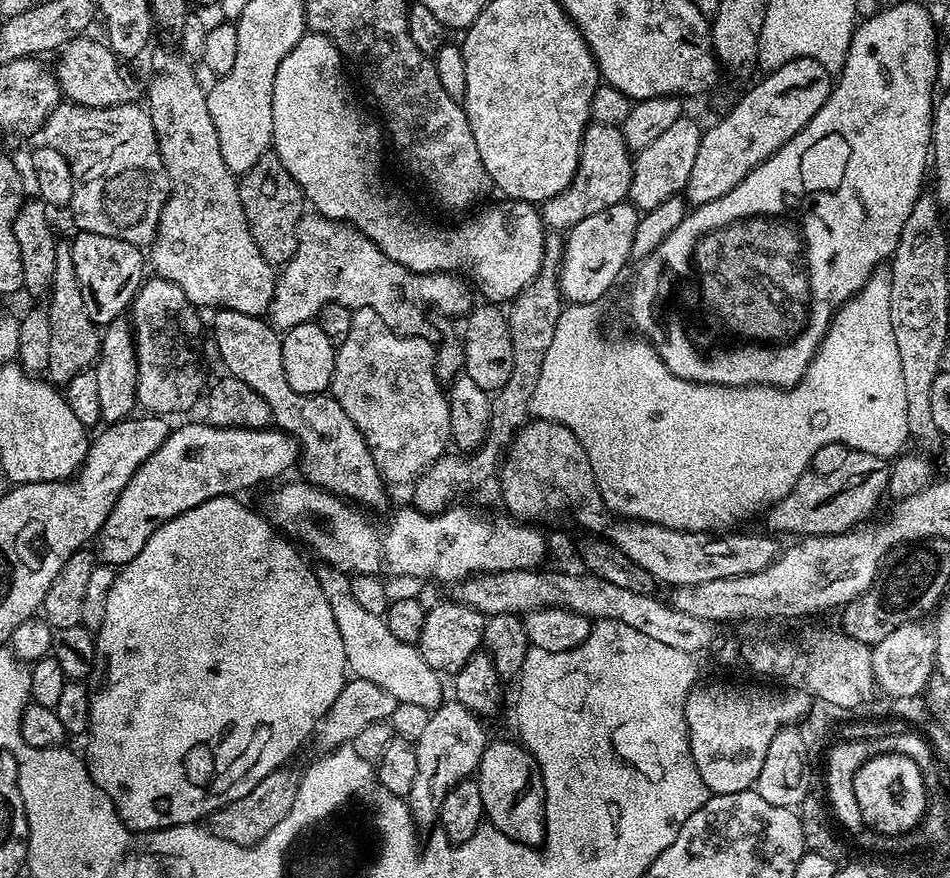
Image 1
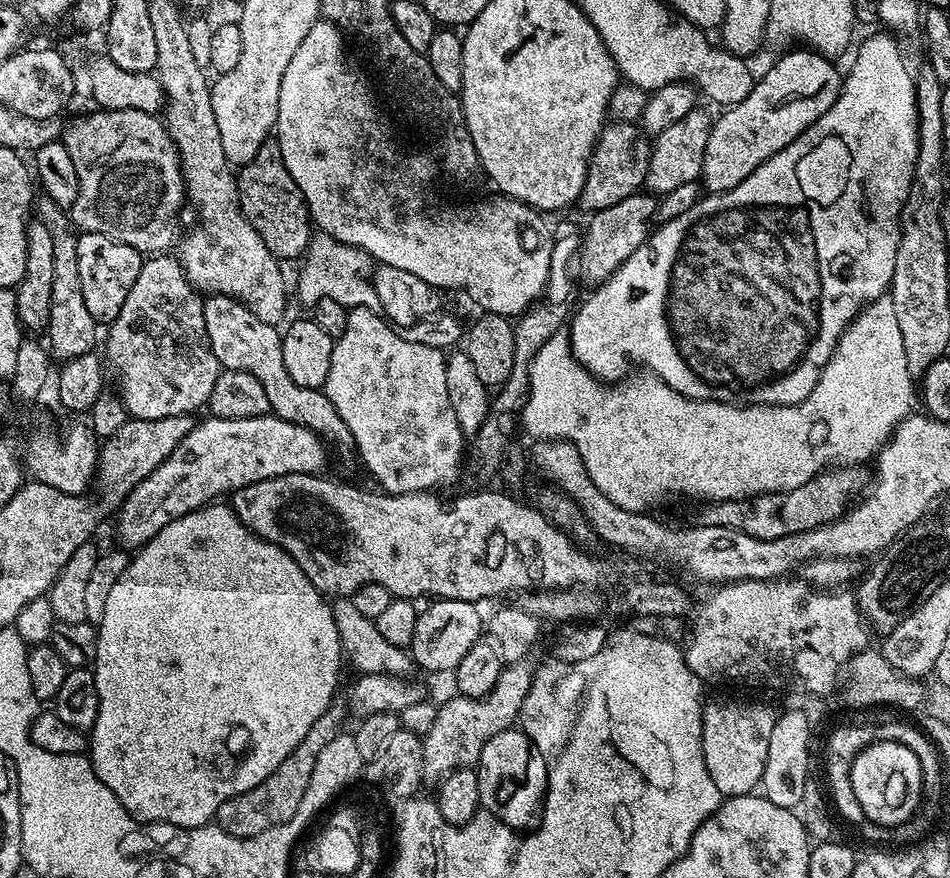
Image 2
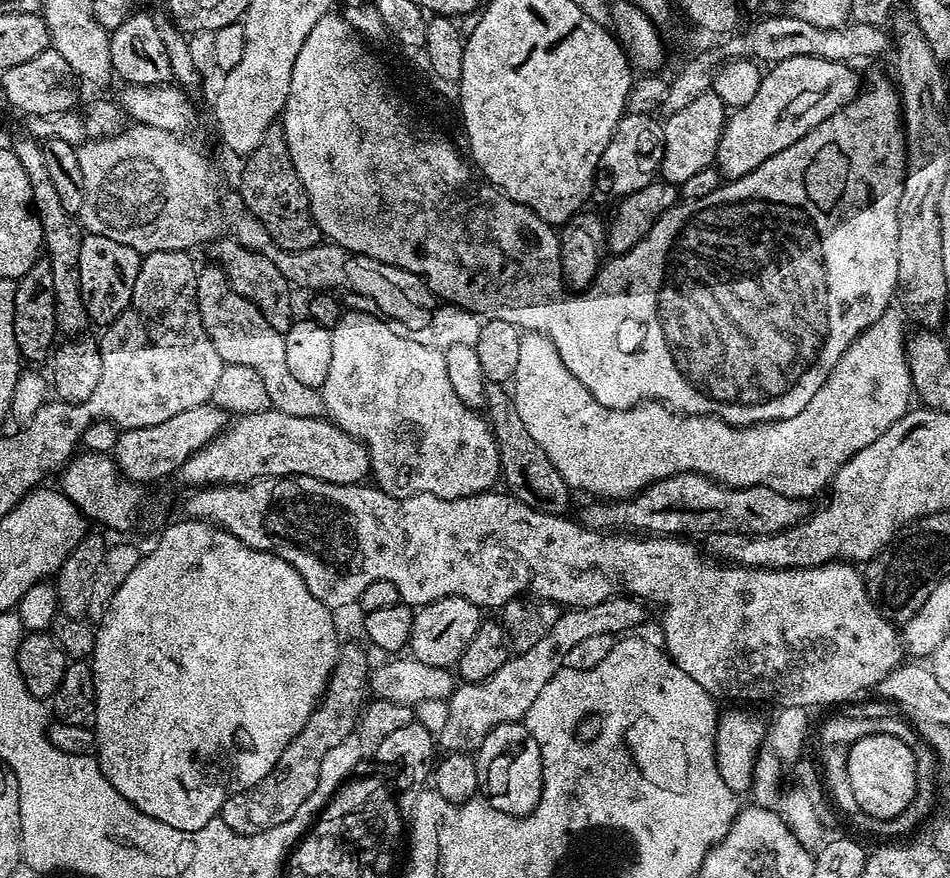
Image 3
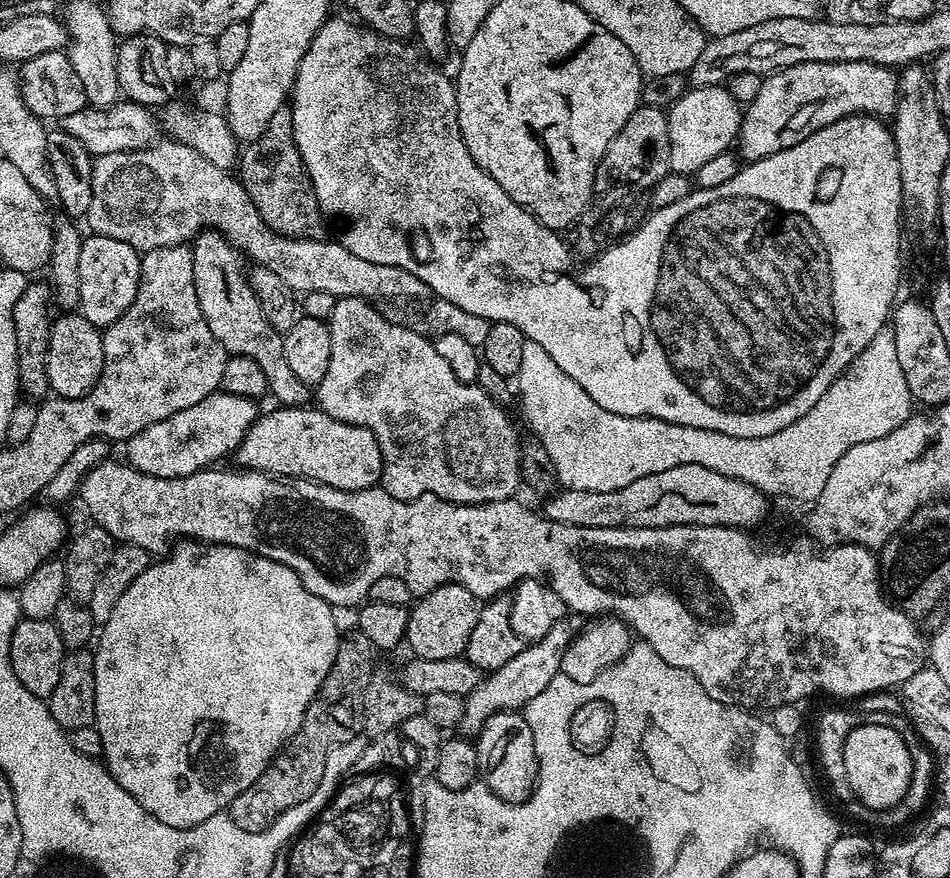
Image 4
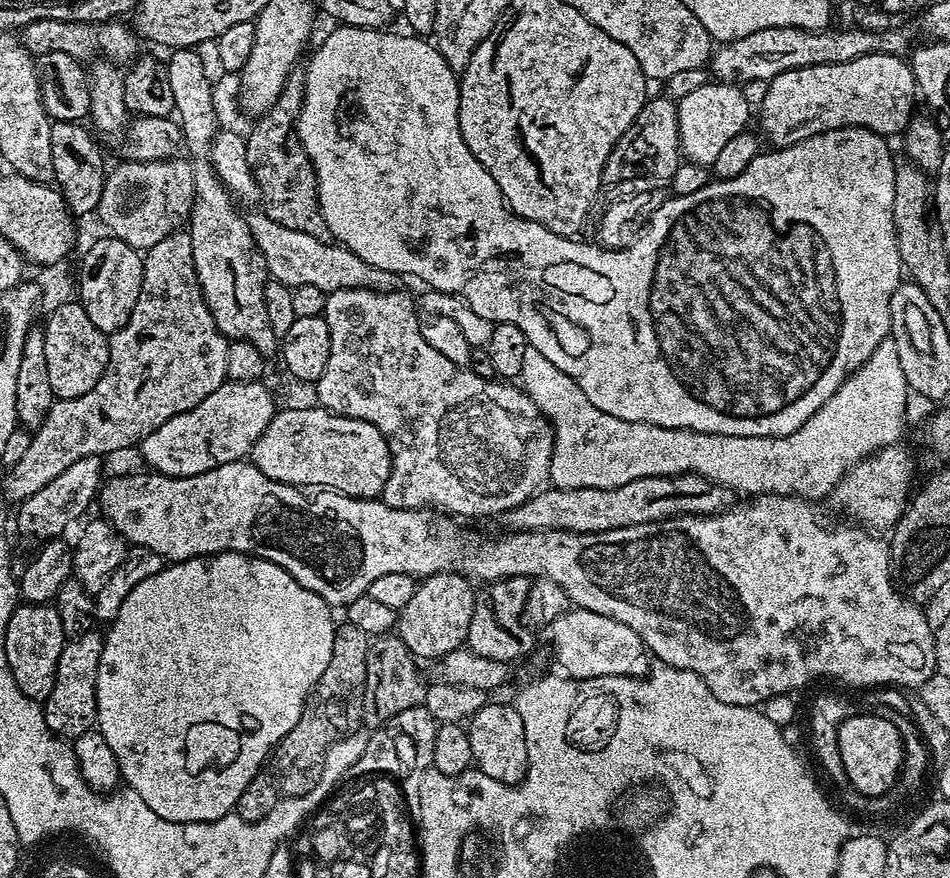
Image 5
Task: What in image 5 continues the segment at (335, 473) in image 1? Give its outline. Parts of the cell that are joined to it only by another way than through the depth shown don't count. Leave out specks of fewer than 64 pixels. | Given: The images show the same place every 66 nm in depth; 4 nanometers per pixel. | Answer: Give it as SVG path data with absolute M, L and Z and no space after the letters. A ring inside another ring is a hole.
M178 48L166 60L170 91L174 93L175 115L183 136L183 147L186 150L188 147L187 155L192 159L196 187L192 215L186 221L186 231L194 254L194 270L206 306L220 333L229 342L250 342L265 358L272 358L278 352L278 338L274 334L264 297L264 285L270 279L268 267L250 234L245 213L240 213L232 205L233 194L216 176L209 160L209 148L218 131L216 96L212 93L208 72L204 69L204 60L198 53L191 48Z

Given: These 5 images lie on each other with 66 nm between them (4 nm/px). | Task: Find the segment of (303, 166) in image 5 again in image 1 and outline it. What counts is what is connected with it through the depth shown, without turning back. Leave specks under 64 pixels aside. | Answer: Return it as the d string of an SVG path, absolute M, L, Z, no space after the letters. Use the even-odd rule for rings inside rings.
M269 150L239 177L240 201L258 250L273 266L283 266L299 248L299 222L306 213L306 197L300 183Z

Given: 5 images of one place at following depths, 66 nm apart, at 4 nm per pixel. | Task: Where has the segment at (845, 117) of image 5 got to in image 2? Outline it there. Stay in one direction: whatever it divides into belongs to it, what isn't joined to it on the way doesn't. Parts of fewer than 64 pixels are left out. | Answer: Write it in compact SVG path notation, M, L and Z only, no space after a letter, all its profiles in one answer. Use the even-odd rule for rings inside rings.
M803 50L804 52L788 52L764 77L753 83L750 94L734 105L733 108L725 108L712 121L710 138L706 144L704 165L700 171L702 184L709 193L725 192L734 186L738 186L758 166L765 164L771 156L778 154L794 138L798 138L811 124L818 122L830 106L838 98L842 85L842 72L835 68L833 61L827 56L820 55L815 50Z

